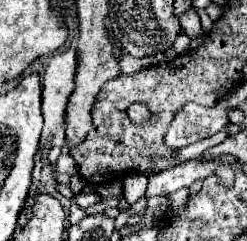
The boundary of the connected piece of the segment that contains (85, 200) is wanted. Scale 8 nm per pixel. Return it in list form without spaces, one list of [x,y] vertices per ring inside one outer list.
[[[75,193],[73,195],[73,201],[79,205],[79,207],[89,207],[89,205],[95,205],[99,203],[99,195],[97,193]]]

